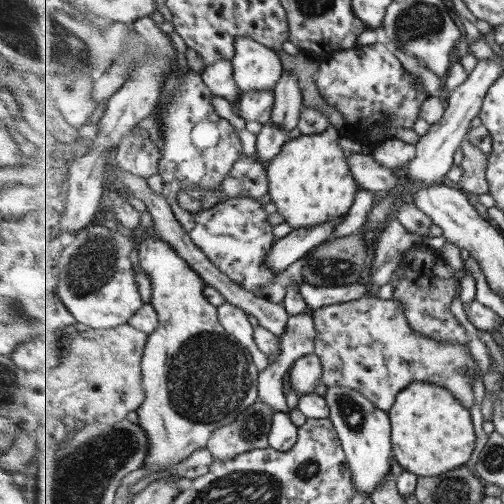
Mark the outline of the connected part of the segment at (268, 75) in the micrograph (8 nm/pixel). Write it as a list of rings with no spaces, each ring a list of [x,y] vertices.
[[[250,36],[239,37],[232,60],[235,81],[242,92],[274,89],[285,71],[281,58],[266,44]]]

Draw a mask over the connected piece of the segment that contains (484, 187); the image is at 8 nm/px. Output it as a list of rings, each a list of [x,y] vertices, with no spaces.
[[[465,138],[462,144],[462,163],[464,170],[457,186],[463,187],[463,191],[471,196],[490,193],[489,181],[486,177],[488,154],[485,154],[469,139]]]

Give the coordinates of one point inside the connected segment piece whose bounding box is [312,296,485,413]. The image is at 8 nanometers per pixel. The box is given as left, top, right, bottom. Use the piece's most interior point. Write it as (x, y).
(367, 344)

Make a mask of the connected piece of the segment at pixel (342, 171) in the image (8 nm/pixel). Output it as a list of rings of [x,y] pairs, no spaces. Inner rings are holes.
[[[334,125],[319,134],[293,134],[282,151],[267,163],[271,202],[294,230],[318,227],[347,216],[358,196],[358,184],[349,168],[345,150],[339,146],[341,133]]]

